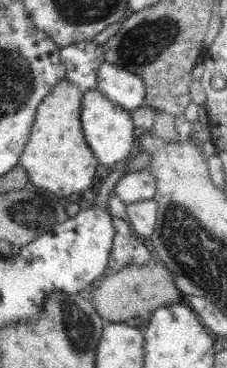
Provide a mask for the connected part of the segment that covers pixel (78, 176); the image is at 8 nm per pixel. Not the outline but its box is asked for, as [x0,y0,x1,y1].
[18,79,99,202]

